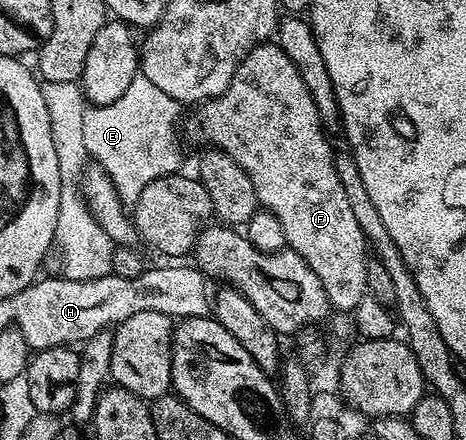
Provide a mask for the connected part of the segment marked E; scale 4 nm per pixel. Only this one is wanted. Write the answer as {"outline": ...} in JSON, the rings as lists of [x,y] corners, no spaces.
{"outline":[[[138,72],[129,89],[115,103],[85,107],[82,134],[89,157],[111,178],[121,201],[133,205],[145,186],[181,169],[182,154],[176,148],[174,126],[180,105]]]}

